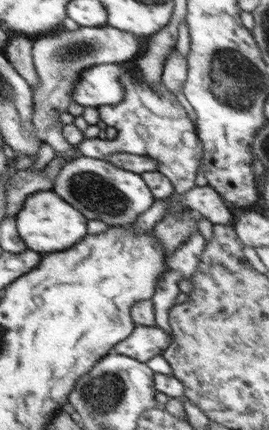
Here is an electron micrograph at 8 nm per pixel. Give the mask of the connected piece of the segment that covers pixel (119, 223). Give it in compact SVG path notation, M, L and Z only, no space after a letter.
M82 155L63 164L52 191L72 207L82 211L86 219L100 219L109 227L126 227L134 224L156 200L141 174L122 169L108 161Z

